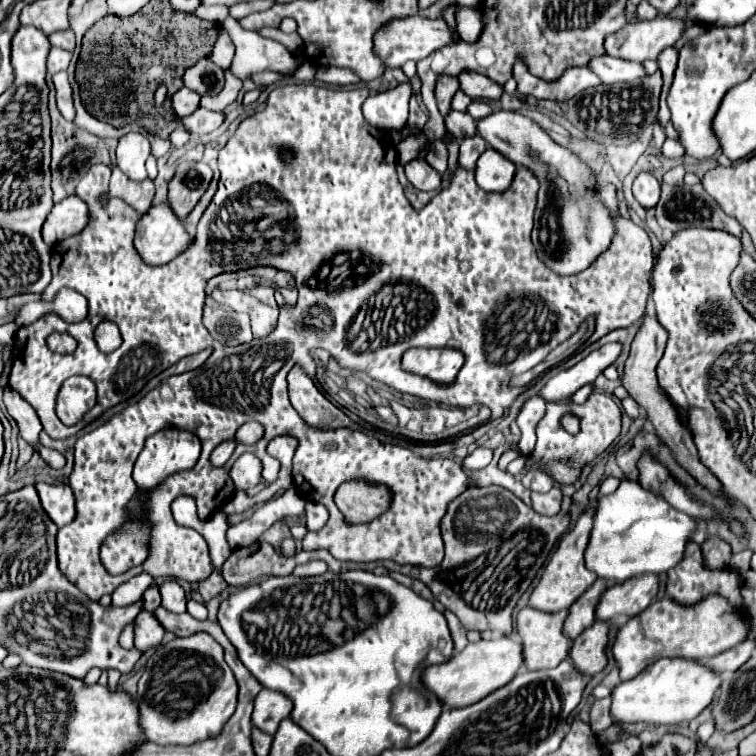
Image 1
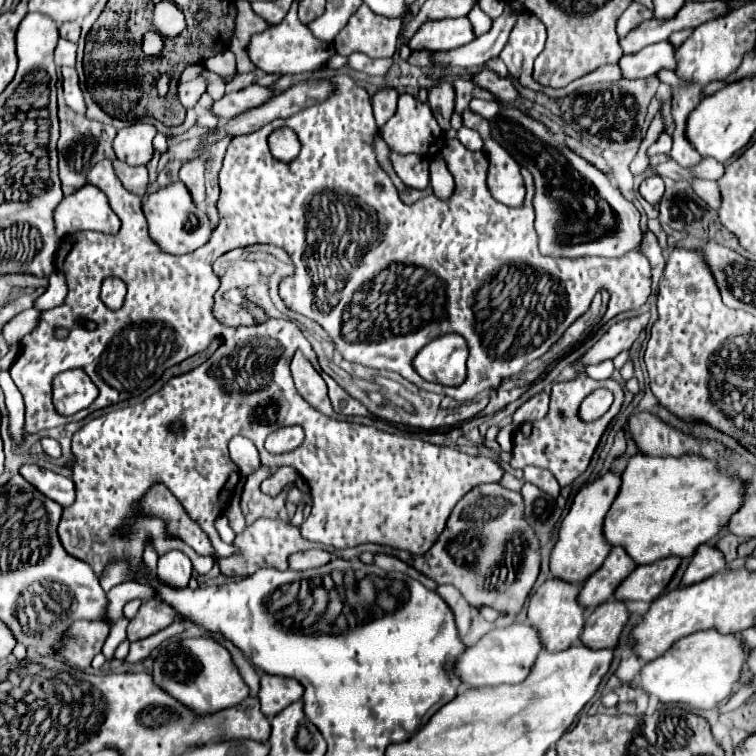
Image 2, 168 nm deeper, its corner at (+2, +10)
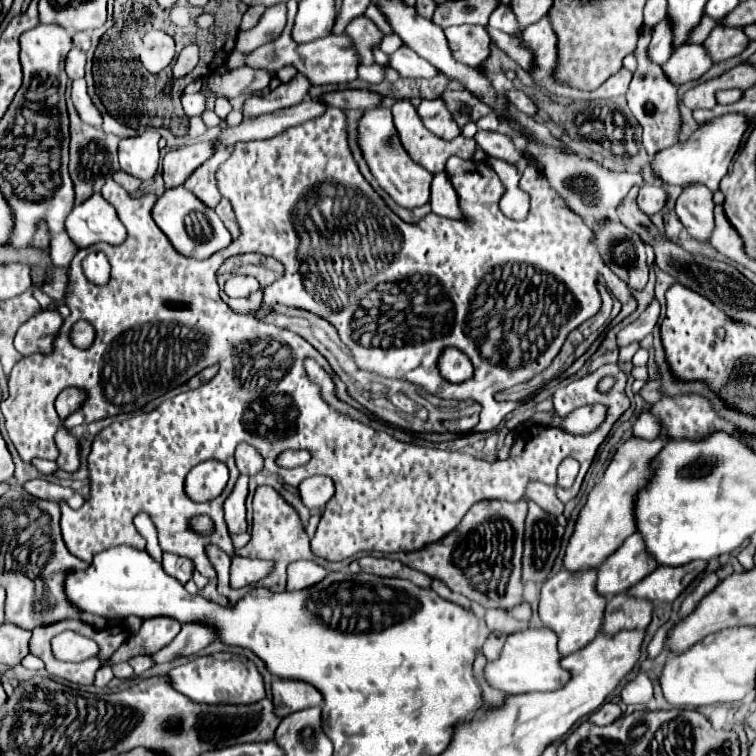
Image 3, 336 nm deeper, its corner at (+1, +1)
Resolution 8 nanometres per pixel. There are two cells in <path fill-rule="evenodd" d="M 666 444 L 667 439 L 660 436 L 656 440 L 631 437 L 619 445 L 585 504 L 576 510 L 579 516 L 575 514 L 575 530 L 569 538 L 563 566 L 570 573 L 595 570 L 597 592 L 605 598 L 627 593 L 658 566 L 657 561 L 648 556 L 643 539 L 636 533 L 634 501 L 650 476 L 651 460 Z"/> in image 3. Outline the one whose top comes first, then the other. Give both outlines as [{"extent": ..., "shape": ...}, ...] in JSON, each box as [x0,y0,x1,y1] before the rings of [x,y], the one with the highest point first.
[{"extent":[563,437,668,573],"shape":[[[631,437],[612,456],[605,472],[582,507],[577,508],[579,516],[575,514],[575,530],[569,538],[563,558],[563,566],[567,572],[576,573],[582,570],[597,571],[610,554],[617,551],[626,538],[636,533],[637,527],[634,515],[635,495],[642,489],[650,476],[651,460],[668,444],[665,437],[656,440],[649,438]]]},{"extent":[596,533,657,599],"shape":[[[633,533],[596,571],[597,592],[608,599],[627,593],[631,586],[646,578],[657,566],[657,561],[645,551],[640,534]]]}]

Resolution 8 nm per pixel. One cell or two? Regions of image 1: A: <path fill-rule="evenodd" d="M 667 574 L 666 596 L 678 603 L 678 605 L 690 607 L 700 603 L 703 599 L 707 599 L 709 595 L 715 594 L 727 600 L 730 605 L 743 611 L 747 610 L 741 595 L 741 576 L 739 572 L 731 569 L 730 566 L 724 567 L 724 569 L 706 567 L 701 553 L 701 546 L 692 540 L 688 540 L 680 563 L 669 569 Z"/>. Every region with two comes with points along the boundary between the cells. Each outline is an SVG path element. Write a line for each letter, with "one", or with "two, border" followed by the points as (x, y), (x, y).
A: one

